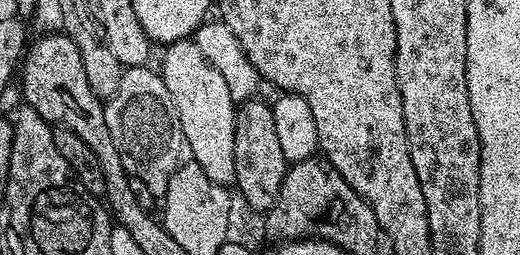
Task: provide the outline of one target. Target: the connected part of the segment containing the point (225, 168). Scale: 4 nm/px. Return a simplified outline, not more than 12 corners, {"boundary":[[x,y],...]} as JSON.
{"boundary":[[194,40],[161,73],[190,157],[235,181],[235,111],[225,76]]}

